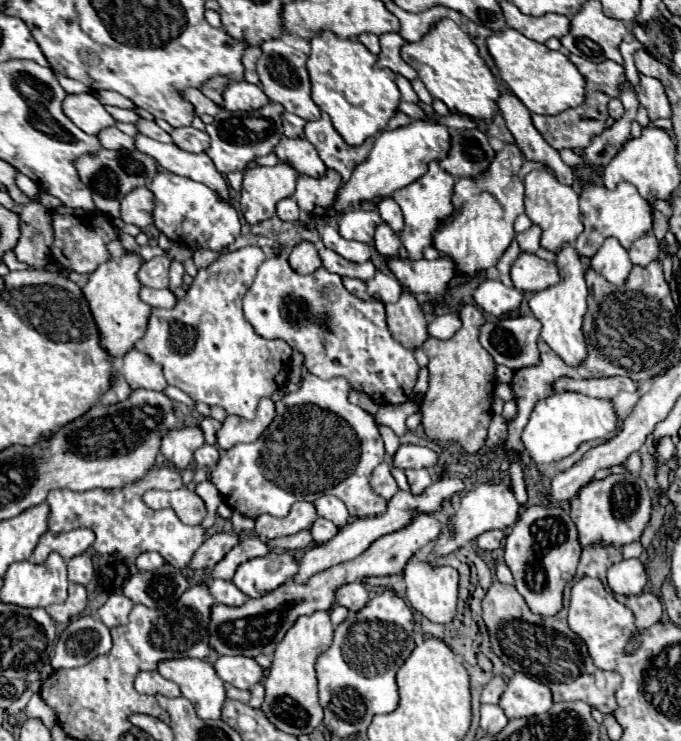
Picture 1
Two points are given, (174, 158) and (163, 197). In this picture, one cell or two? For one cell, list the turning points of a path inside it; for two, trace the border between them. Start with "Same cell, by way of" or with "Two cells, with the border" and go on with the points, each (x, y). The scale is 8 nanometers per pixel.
Two cells, with the border (162, 169), (202, 182), (202, 184), (206, 184), (208, 188), (216, 192), (221, 201), (230, 203)

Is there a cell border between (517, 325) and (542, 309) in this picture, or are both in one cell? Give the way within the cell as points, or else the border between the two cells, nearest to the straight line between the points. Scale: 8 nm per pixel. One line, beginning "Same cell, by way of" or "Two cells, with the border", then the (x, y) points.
Two cells, with the border (530, 313), (541, 322), (542, 329), (540, 338)

